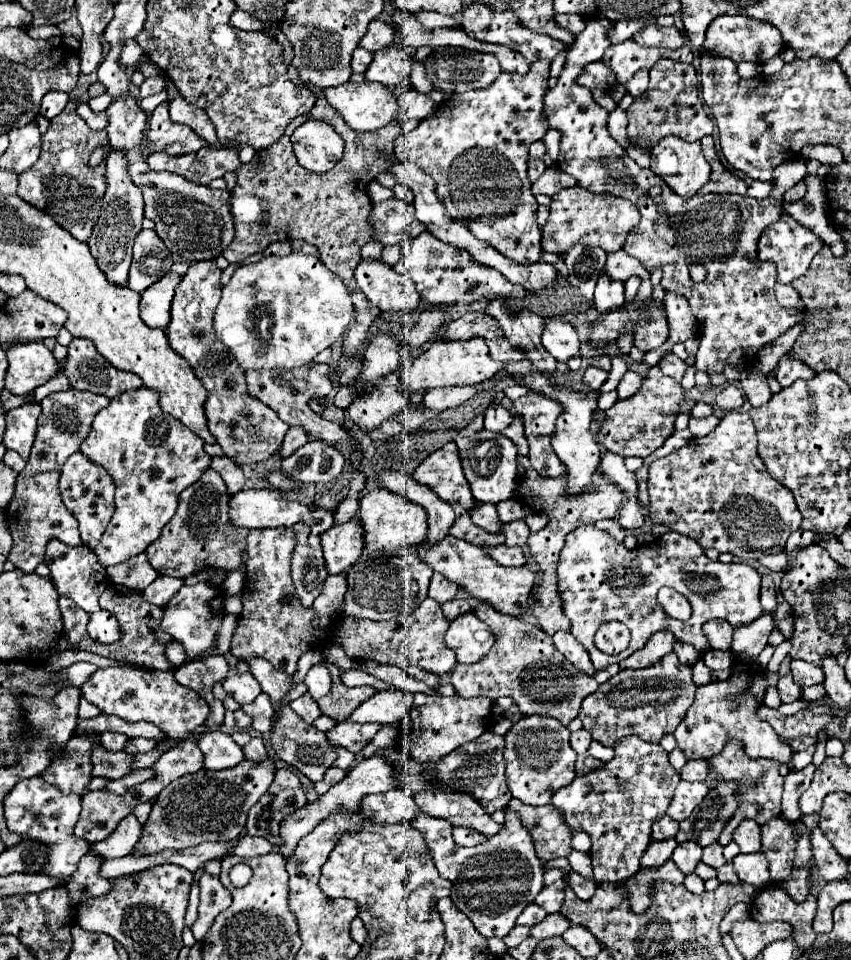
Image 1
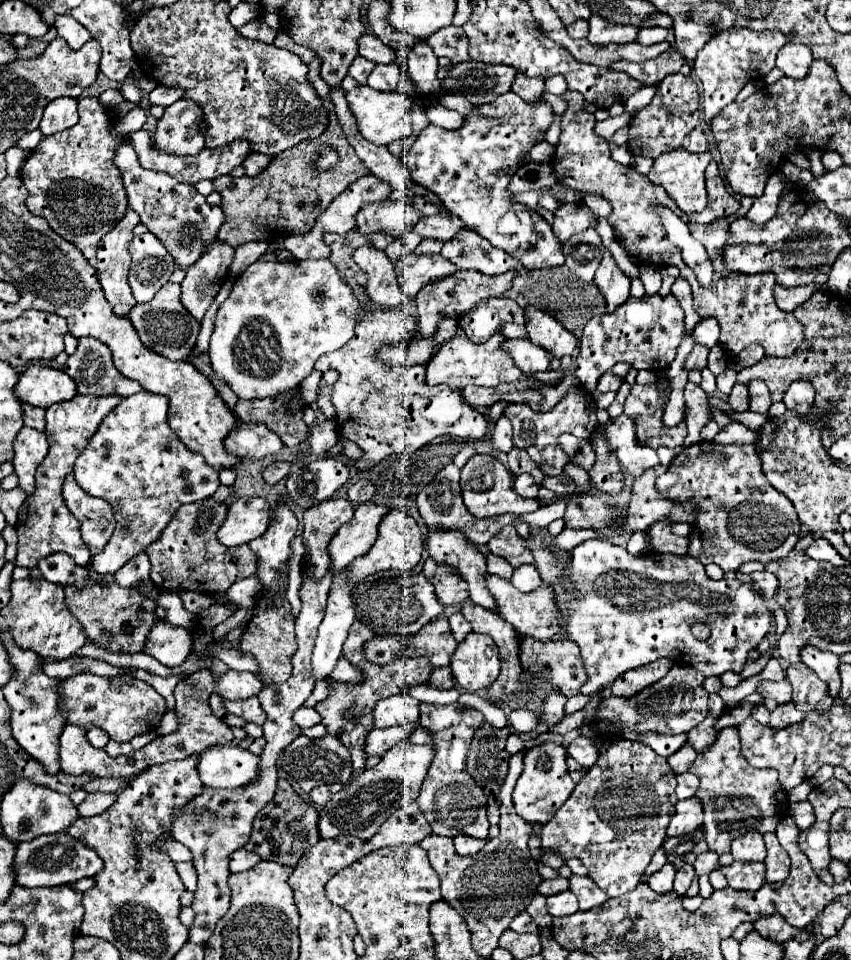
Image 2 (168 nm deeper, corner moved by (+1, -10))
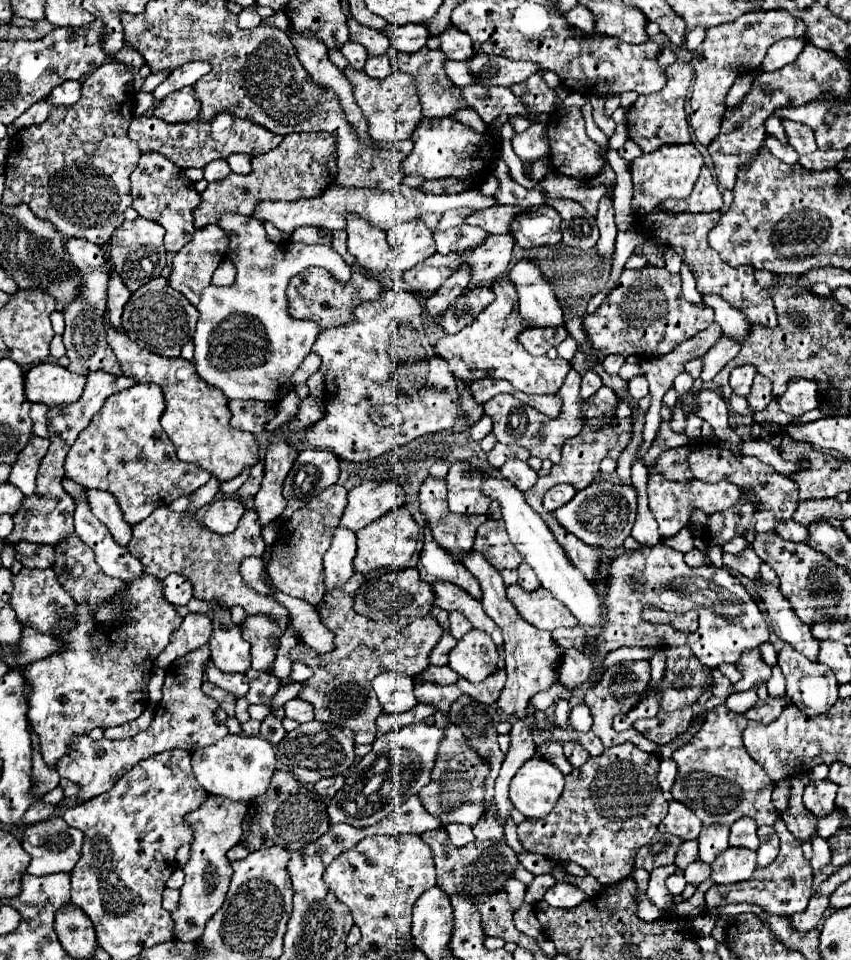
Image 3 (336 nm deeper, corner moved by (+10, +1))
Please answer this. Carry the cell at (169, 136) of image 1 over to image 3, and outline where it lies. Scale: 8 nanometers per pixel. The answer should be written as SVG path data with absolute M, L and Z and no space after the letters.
M184 88L168 94L154 108L154 116L164 122L192 122L200 114L200 100L194 94L194 88Z

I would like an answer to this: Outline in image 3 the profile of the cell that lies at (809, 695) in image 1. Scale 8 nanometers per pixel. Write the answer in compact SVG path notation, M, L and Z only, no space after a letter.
M766 698L764 702L756 702L756 706L750 708L744 716L748 720L758 720L758 722L768 724L782 714L784 706L786 706L786 698Z

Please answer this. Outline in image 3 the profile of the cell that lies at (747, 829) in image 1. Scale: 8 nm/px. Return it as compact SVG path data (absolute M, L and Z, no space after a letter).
M748 816L736 820L730 826L730 846L742 846L750 850L758 850L758 836L756 836L756 822Z

